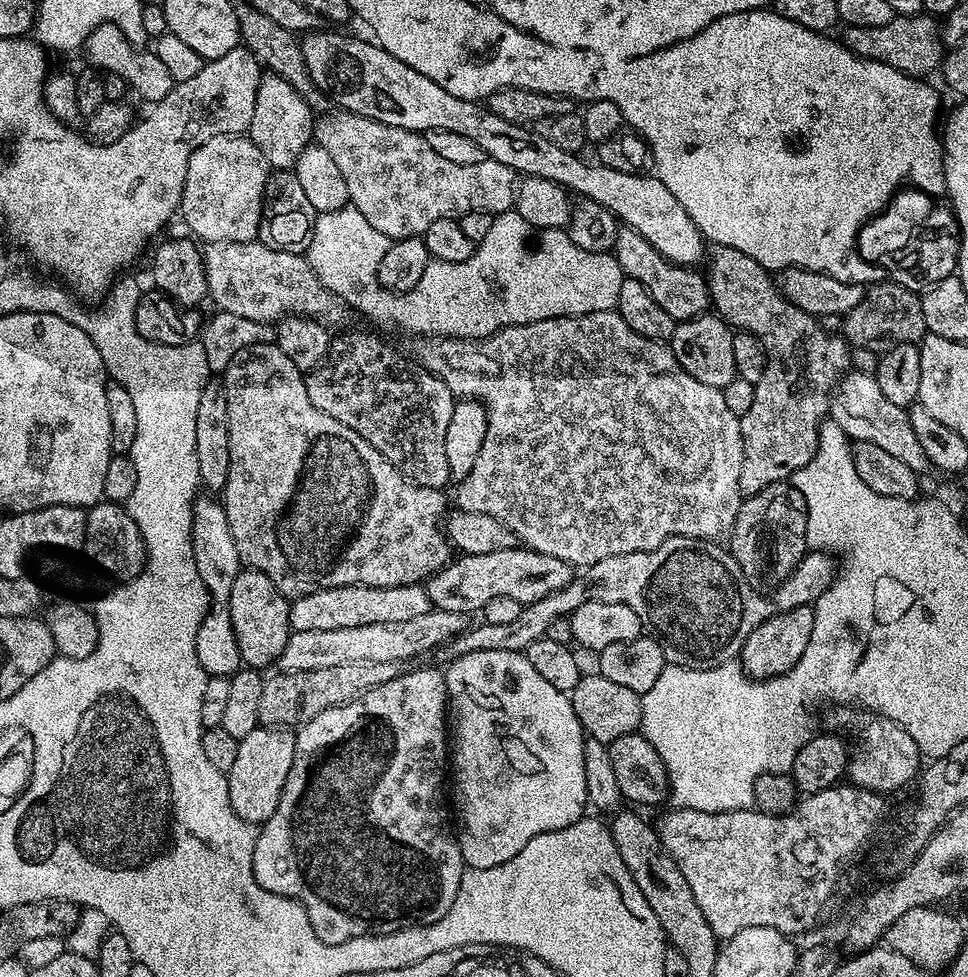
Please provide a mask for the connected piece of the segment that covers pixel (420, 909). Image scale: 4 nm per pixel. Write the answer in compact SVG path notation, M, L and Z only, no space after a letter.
M416 668L413 672L408 672L408 670L401 671L398 678L386 682L374 690L366 690L361 696L354 698L350 702L340 704L330 710L322 710L322 714L310 718L310 722L301 724L295 729L296 745L294 746L294 762L290 765L290 774L286 774L286 786L282 786L282 798L278 798L278 810L274 810L274 814L270 814L270 818L266 823L259 825L256 833L256 845L254 846L254 878L258 882L258 886L262 886L267 892L273 892L279 896L285 896L291 900L298 901L310 918L310 926L314 926L314 934L318 934L318 938L322 938L322 942L337 944L338 942L346 942L350 938L394 934L403 928L415 928L421 924L433 924L434 922L438 922L438 918L442 918L446 914L446 910L450 910L450 906L454 906L454 898L460 889L462 874L464 873L466 865L462 858L462 850L460 849L457 833L454 831L453 821L450 819L450 812L444 809L444 800L446 804L446 765L450 760L450 736L446 731L446 713L449 711L449 708L448 687L444 681L444 672L436 668Z

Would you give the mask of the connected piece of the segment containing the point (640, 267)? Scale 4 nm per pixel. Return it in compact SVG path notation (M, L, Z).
M621 227L614 255L625 277L634 282L642 282L646 290L650 290L654 302L658 302L658 306L662 306L662 310L666 310L672 320L693 320L709 311L712 295L705 273L692 266L670 262L662 254L658 254L658 250L654 250L654 246L650 246L650 242L642 238L642 234L638 234L638 230Z

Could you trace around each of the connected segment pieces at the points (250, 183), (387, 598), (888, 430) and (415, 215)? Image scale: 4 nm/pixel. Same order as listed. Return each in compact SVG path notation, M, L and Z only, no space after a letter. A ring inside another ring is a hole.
M244 134L215 136L190 154L179 215L197 241L238 242L256 240L270 167L258 146Z
M423 583L407 584L406 586L342 586L341 588L327 588L318 590L314 594L297 596L288 605L290 610L290 626L293 632L302 630L342 630L350 626L374 626L382 622L407 622L409 618L415 618L426 614L433 608L428 597L427 587Z
M849 370L835 381L830 397L830 418L838 422L849 441L874 442L874 446L887 450L893 458L906 462L910 470L918 474L929 471L928 459L922 450L922 444L918 442L918 436L914 434L914 428L910 426L907 411L894 406L894 402L889 402L882 395L882 390L878 390L878 382L871 371Z
M325 111L325 116L315 121L315 143L324 148L330 158L334 158L346 182L351 207L356 208L358 214L362 214L362 218L366 218L366 222L378 230L378 234L386 234L389 241L405 240L411 236L423 237L425 230L438 222L438 218L455 220L467 212L499 214L513 211L518 174L510 166L502 166L502 162L487 158L474 166L458 166L439 156L430 147L427 135L386 126L353 112L332 111L336 112Z

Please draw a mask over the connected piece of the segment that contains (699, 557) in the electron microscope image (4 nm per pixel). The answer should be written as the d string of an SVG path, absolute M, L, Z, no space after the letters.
M672 536L654 550L602 558L602 562L587 565L581 571L584 572L581 576L580 573L573 575L572 581L562 586L562 590L554 590L546 594L546 598L538 598L538 602L523 605L518 618L513 618L508 624L490 626L480 622L477 623L477 628L476 625L470 626L449 643L437 648L434 653L435 659L451 662L466 654L474 654L474 650L510 650L524 653L530 646L530 642L541 640L546 636L546 628L554 618L571 617L572 612L578 610L578 606L582 606L582 602L593 600L594 602L622 602L630 606L630 610L638 614L641 625L659 640L667 663L686 666L690 670L710 670L714 666L735 661L746 638L750 638L755 628L762 626L762 622L766 622L766 618L773 616L776 611L785 612L794 610L798 606L815 605L816 599L828 589L834 579L833 557L824 550L809 550L805 552L794 571L774 589L771 595L768 595L753 588L731 551L727 547L719 548L718 545L719 543L710 540Z

